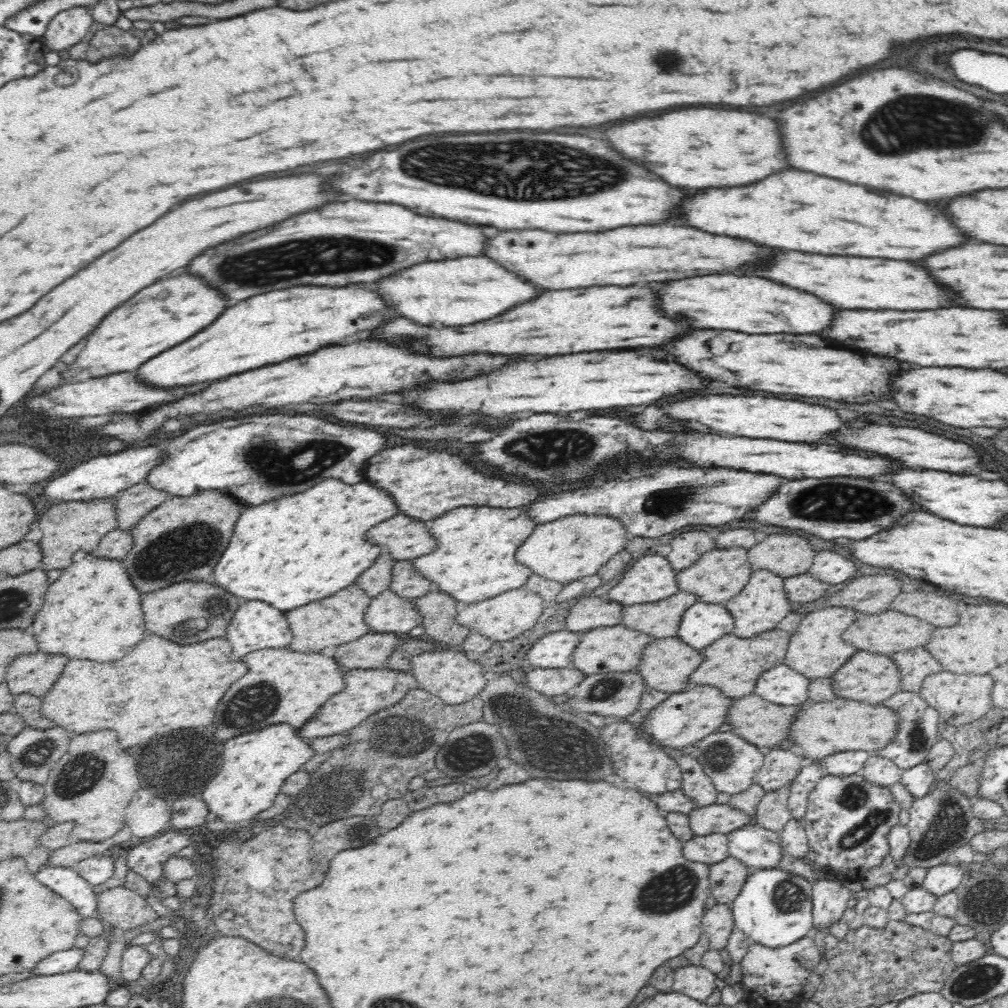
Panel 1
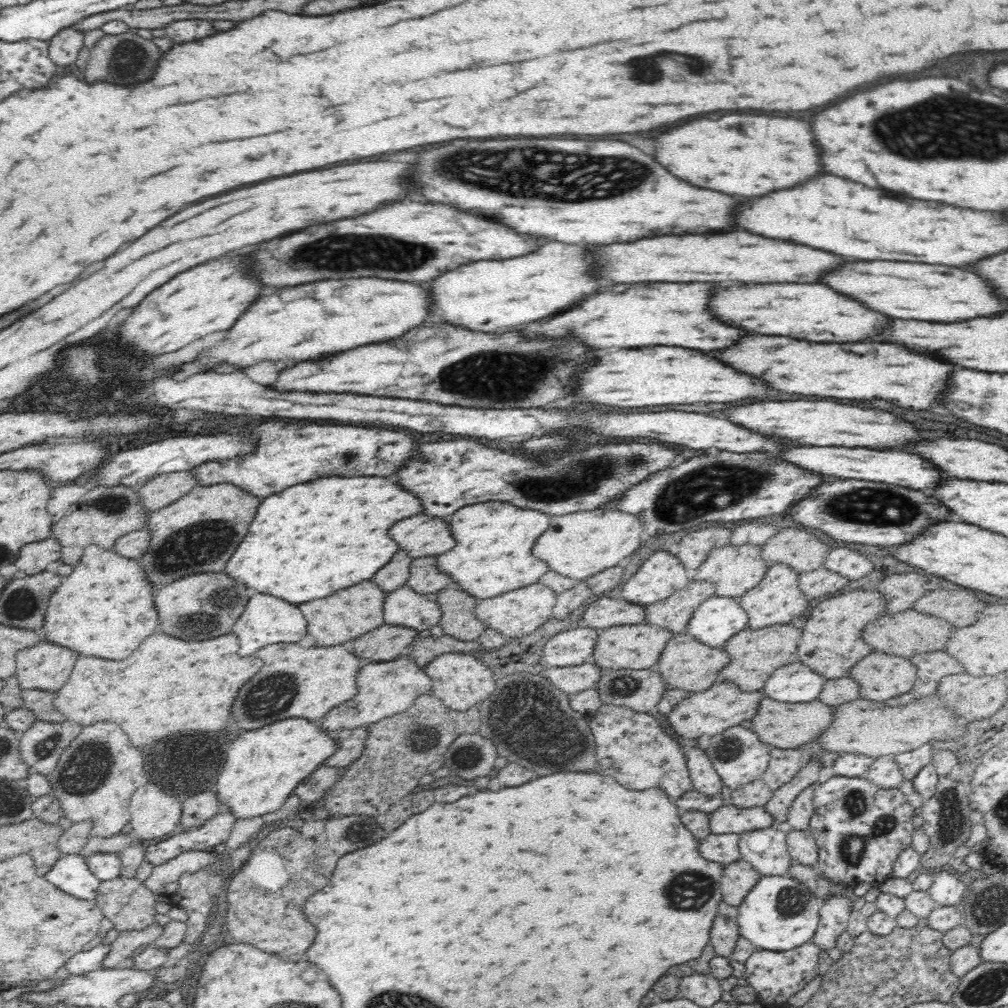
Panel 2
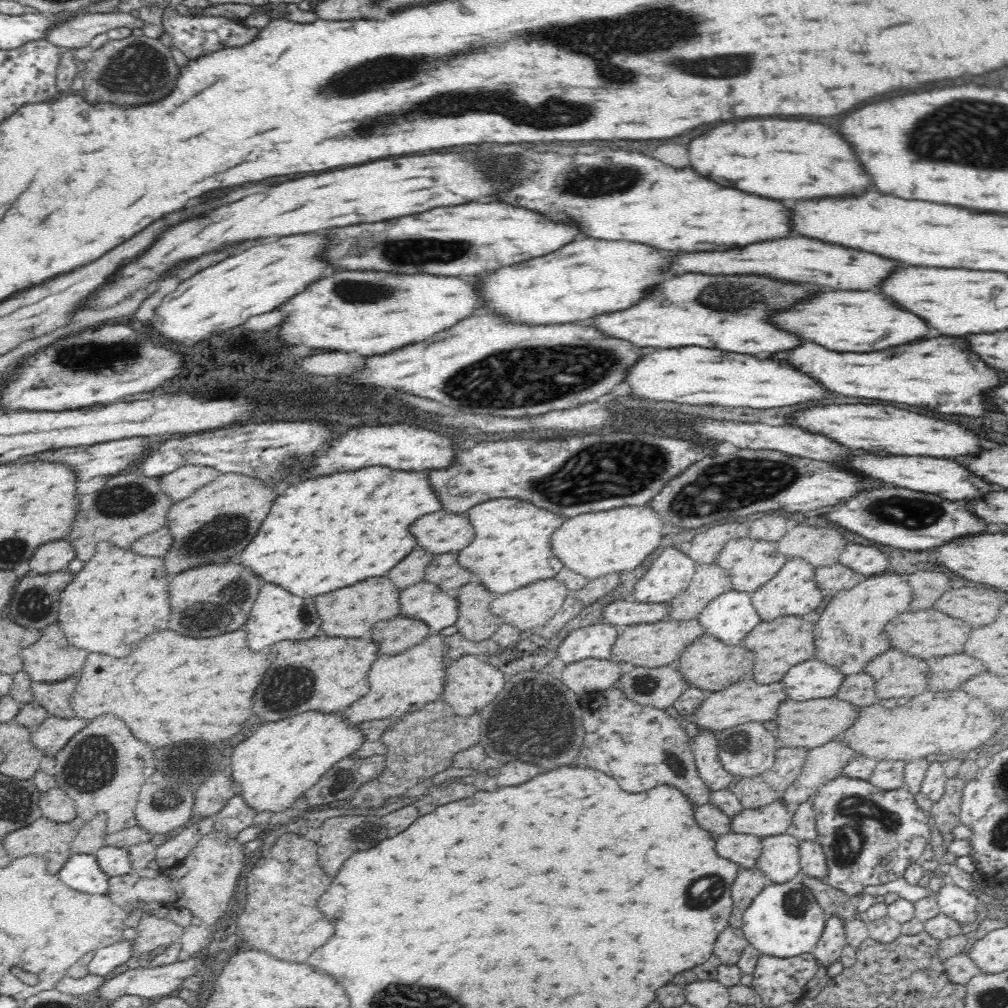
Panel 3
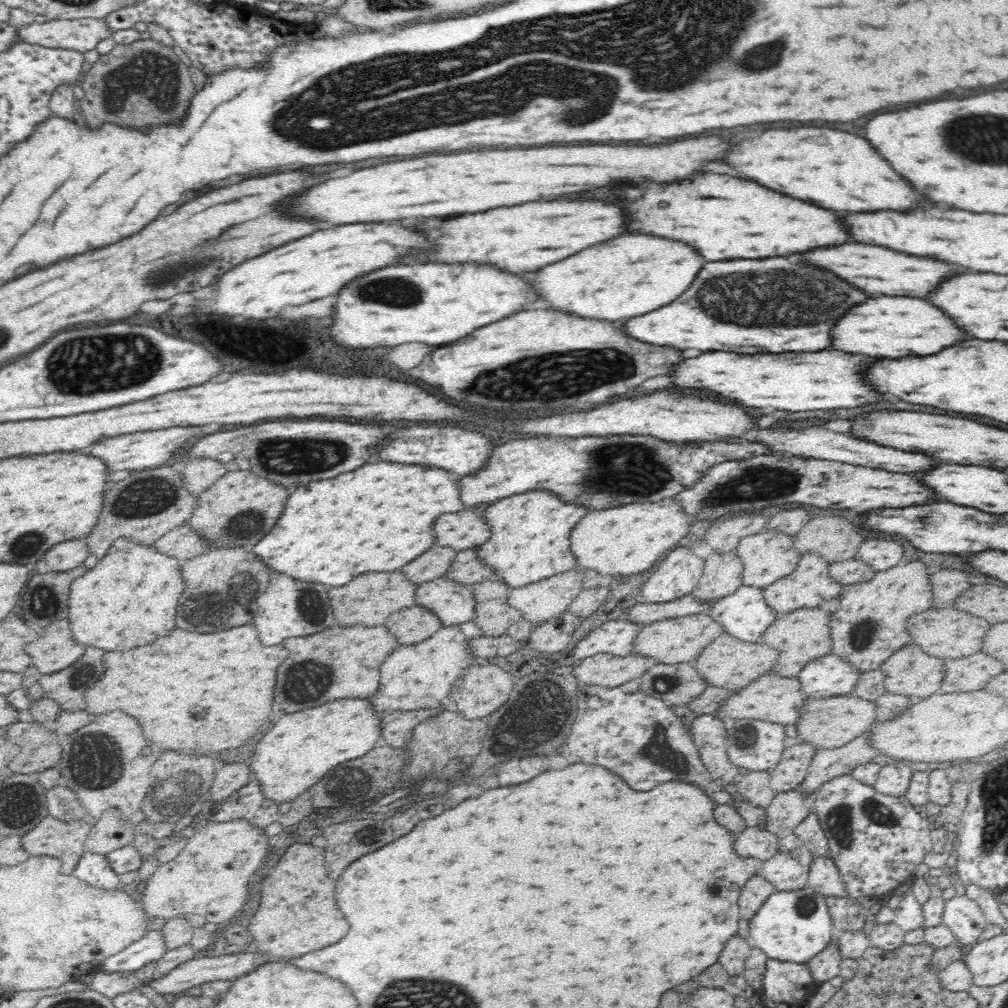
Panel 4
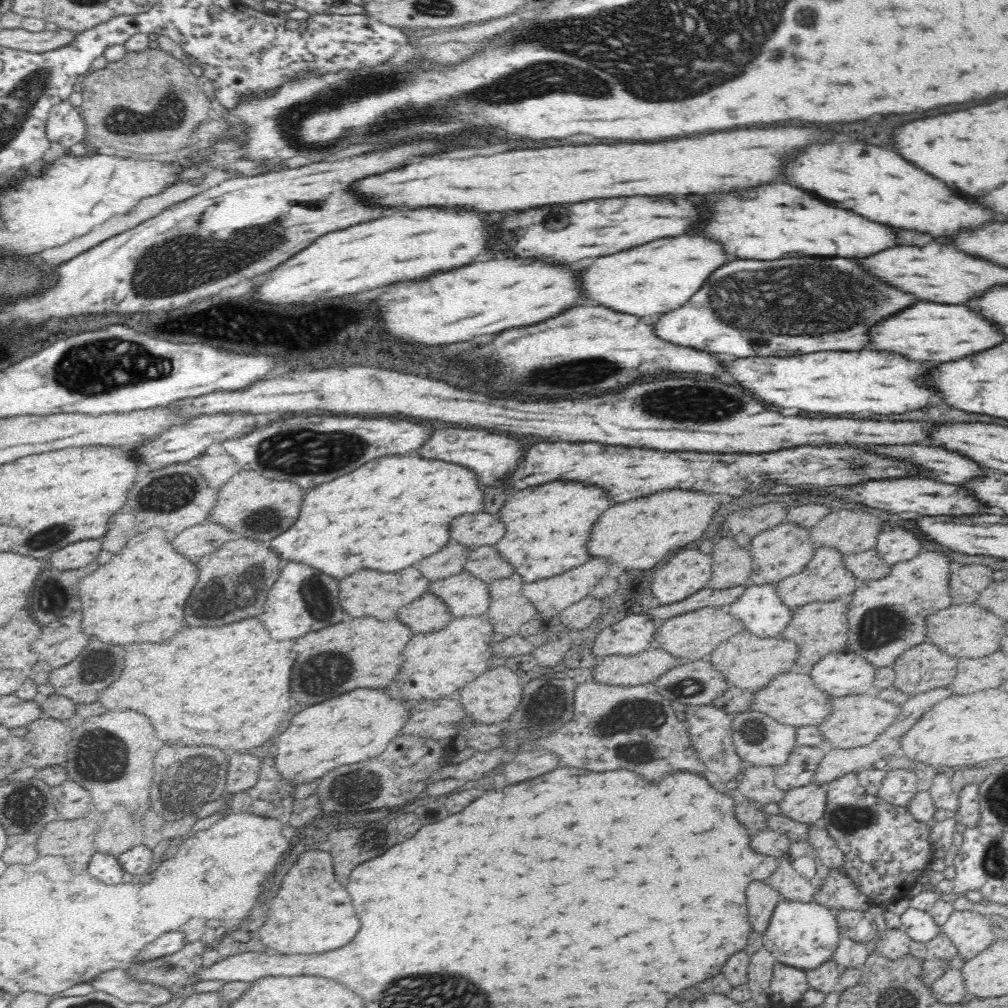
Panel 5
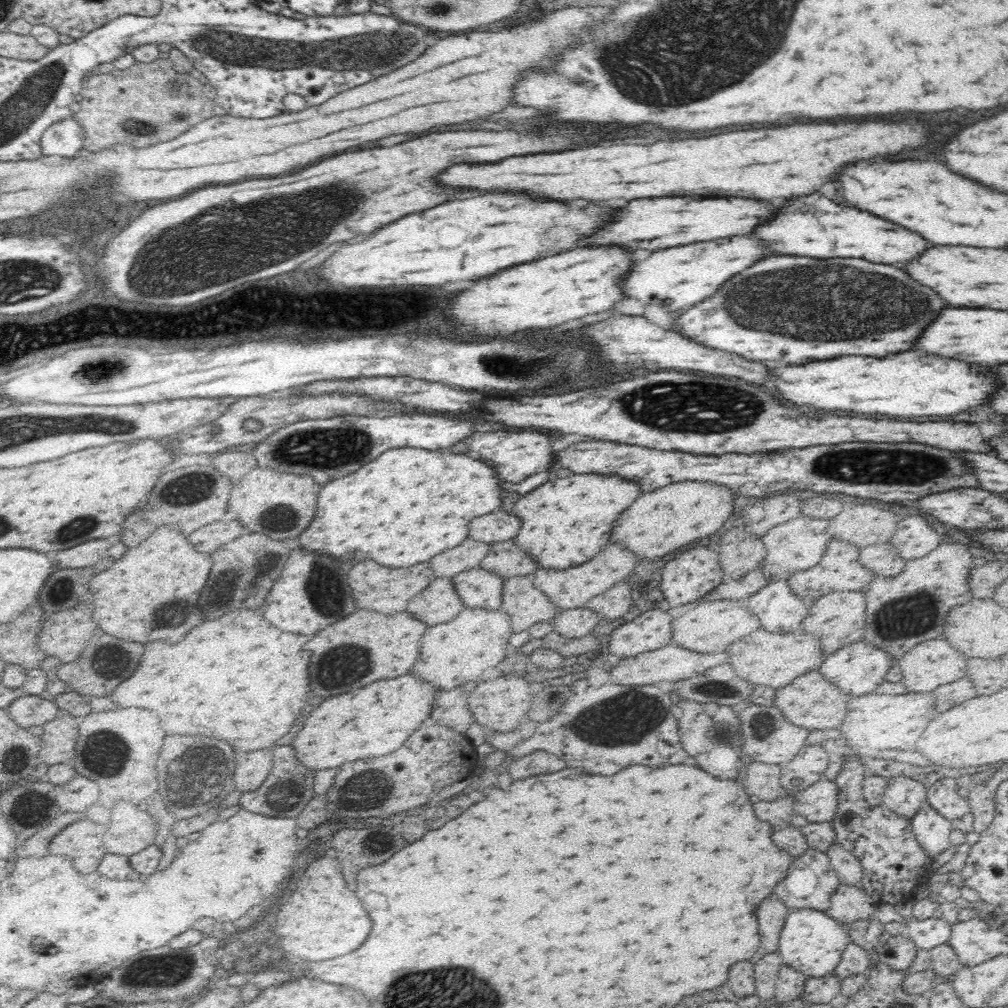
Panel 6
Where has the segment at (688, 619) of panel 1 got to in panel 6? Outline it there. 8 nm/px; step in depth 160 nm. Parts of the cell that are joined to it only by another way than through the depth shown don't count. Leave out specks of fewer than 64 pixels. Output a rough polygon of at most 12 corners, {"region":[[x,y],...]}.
{"region":[[786,580],[764,586],[750,610],[770,632],[794,632],[808,614]]}

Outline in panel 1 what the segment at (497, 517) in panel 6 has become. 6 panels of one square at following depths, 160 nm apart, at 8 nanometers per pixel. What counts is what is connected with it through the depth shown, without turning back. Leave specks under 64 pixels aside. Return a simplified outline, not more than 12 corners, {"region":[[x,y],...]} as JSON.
{"region":[[398,514],[368,532],[394,560],[434,552],[428,526]]}

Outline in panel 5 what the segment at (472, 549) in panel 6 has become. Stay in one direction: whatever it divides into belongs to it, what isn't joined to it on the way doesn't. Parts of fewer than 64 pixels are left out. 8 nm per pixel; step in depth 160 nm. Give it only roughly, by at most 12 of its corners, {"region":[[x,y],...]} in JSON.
{"region":[[448,544],[418,568],[437,581],[464,571],[470,548]]}

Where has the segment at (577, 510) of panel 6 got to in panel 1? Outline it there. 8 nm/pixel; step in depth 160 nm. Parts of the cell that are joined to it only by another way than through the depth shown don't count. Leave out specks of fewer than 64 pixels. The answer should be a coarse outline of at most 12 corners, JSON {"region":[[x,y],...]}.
{"region":[[460,507],[428,522],[414,568],[462,605],[520,588],[538,526],[524,508]]}

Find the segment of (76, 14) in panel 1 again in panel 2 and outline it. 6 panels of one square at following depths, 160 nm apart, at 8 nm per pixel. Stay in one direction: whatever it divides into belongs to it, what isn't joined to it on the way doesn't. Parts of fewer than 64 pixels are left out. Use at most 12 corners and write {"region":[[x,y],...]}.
{"region":[[63,28],[48,41],[56,66],[71,66],[84,46],[84,33]]}

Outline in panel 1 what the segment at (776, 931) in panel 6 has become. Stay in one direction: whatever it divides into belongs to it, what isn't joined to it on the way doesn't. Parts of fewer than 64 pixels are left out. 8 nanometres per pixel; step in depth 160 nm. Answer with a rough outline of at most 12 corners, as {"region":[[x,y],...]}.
{"region":[[728,857],[711,865],[711,895],[730,905],[750,869]]}

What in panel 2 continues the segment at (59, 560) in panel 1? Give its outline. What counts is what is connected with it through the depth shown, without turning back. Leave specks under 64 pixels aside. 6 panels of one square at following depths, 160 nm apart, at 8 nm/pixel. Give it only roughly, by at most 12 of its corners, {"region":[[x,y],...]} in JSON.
{"region":[[138,488],[86,490],[52,528],[62,562],[148,528]]}

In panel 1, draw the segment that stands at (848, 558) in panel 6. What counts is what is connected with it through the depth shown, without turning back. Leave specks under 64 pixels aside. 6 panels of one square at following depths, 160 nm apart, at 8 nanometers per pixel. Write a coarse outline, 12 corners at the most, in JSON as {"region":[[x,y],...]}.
{"region":[[751,574],[724,604],[742,638],[776,629],[794,610],[784,576]]}

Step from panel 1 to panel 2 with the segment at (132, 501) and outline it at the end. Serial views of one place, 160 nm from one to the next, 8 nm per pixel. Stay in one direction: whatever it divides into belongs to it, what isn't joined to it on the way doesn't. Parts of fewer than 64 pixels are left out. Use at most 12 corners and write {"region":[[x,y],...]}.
{"region":[[191,469],[158,475],[138,489],[152,512],[200,483]]}

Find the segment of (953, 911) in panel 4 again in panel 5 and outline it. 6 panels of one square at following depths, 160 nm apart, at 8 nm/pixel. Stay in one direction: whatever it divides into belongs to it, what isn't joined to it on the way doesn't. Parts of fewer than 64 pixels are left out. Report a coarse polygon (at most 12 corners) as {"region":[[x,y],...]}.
{"region":[[955,910],[942,925],[967,961],[998,939],[988,916]]}

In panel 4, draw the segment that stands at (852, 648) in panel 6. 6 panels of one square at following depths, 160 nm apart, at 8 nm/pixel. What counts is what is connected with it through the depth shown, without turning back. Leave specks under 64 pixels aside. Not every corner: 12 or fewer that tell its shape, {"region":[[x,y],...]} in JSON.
{"region":[[830,653],[800,672],[804,694],[852,694],[859,668]]}

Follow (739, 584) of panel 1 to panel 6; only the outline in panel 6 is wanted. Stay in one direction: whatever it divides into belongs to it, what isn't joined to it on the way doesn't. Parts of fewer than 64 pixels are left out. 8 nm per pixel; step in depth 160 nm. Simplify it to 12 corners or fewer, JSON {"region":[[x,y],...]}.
{"region":[[790,520],[762,540],[764,576],[806,570],[822,558],[826,534]]}

